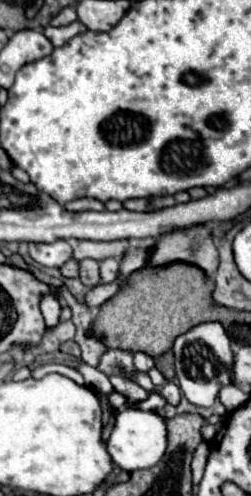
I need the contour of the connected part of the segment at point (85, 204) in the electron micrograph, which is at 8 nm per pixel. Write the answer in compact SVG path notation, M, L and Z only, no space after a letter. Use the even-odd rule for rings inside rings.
M74 199L64 205L68 211L104 211L104 203L98 199Z

